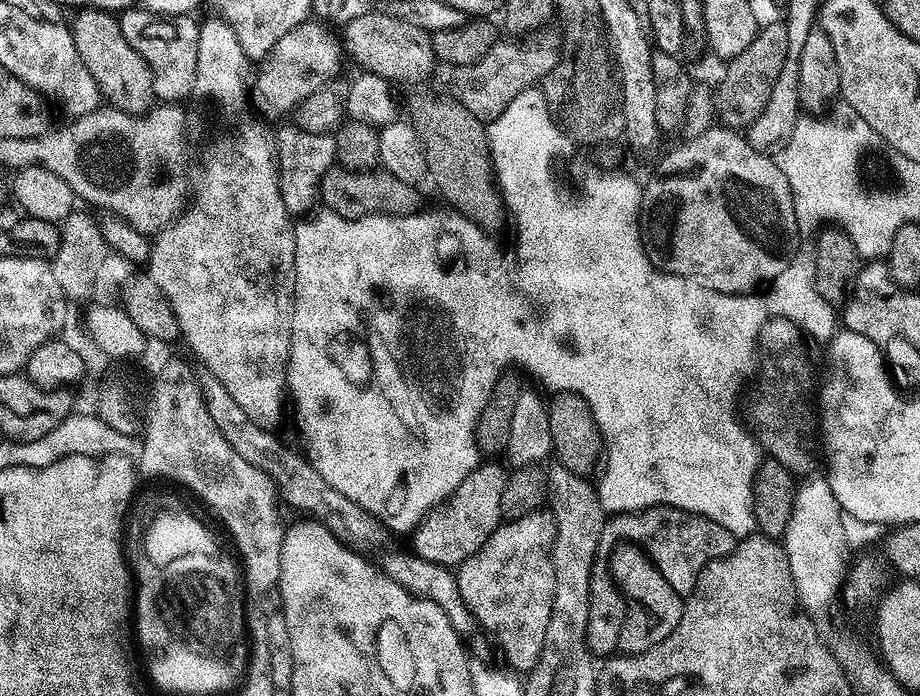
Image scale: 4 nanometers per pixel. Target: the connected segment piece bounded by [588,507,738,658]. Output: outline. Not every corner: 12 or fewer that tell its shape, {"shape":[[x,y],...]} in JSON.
{"shape":[[680,508],[605,523],[590,586],[588,648],[617,651],[628,613],[610,571],[631,542],[688,597],[738,537]]}

